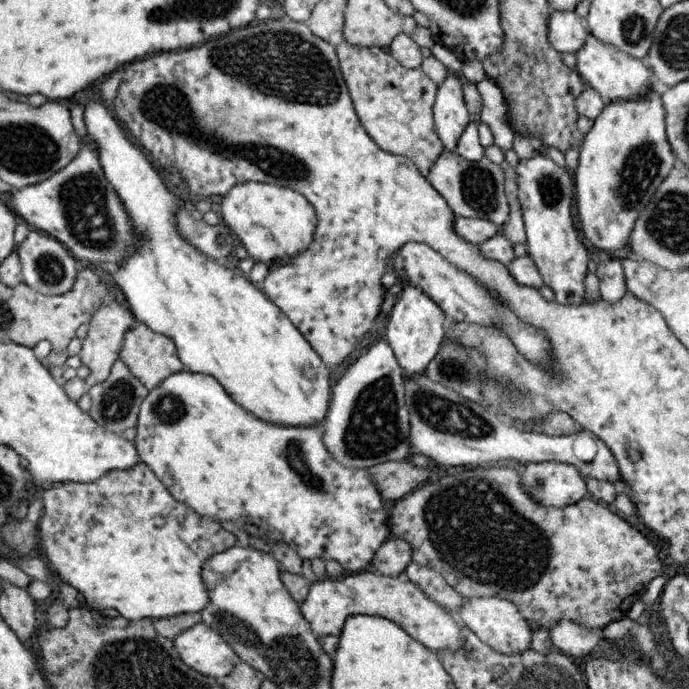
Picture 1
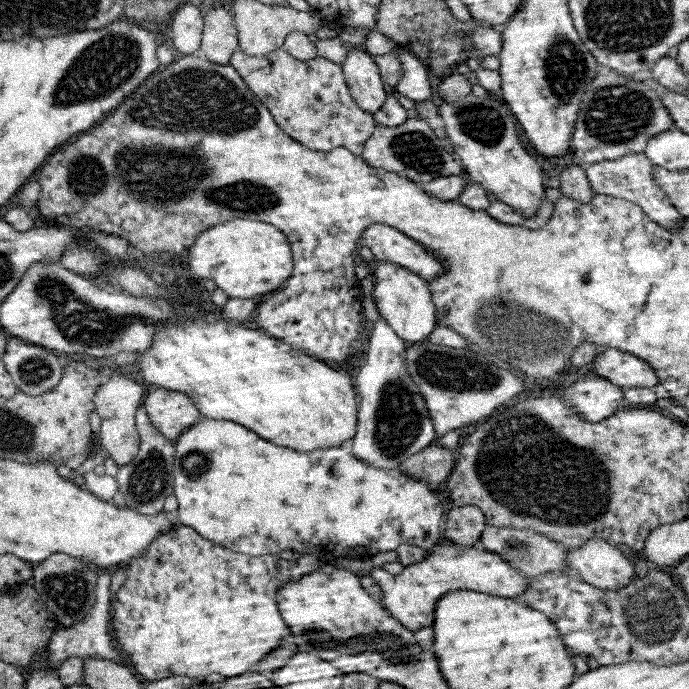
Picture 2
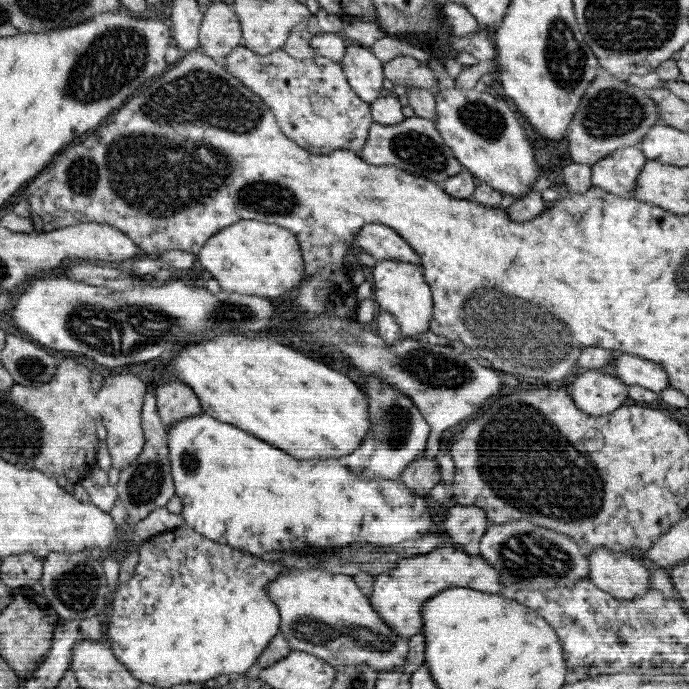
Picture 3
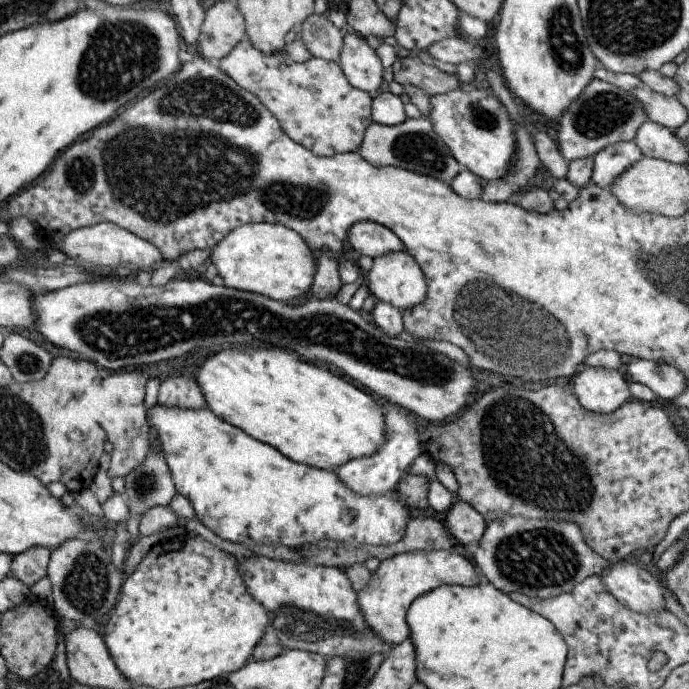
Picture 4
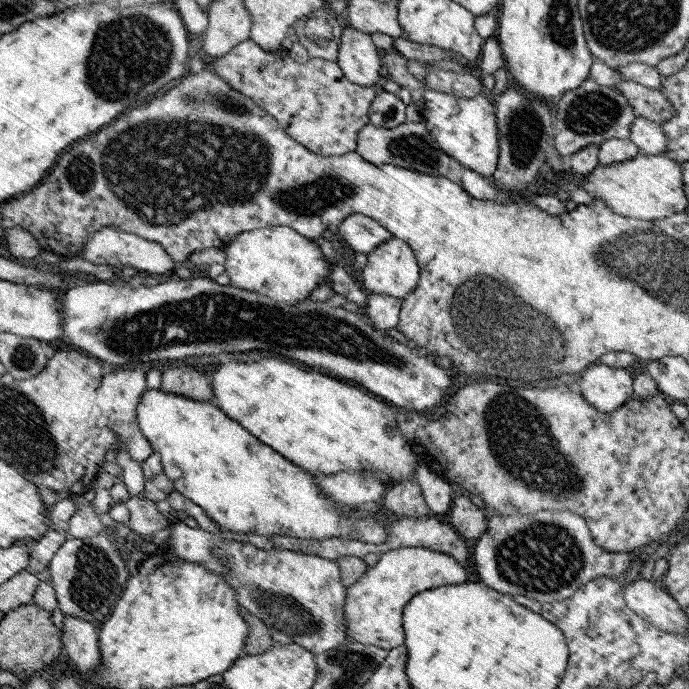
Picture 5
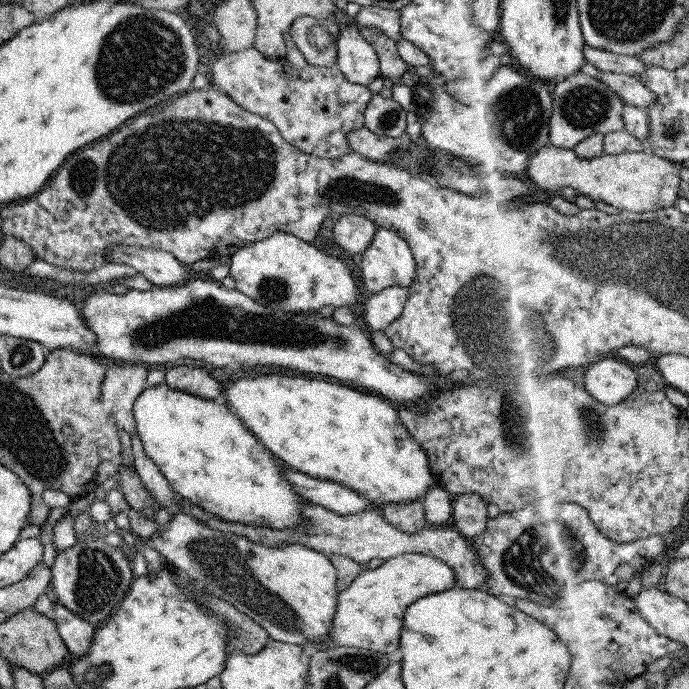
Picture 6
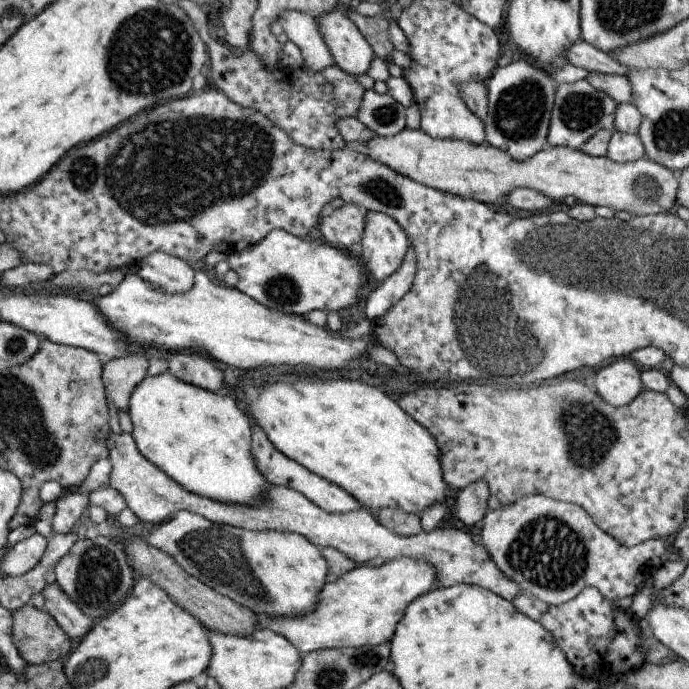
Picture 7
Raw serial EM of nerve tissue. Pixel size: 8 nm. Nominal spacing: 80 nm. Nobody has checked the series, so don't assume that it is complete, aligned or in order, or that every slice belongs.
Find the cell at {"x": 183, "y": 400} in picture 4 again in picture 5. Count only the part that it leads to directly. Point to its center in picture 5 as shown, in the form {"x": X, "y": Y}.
{"x": 187, "y": 382}

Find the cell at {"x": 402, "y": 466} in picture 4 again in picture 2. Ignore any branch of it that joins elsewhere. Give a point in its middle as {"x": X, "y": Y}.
{"x": 393, "y": 424}

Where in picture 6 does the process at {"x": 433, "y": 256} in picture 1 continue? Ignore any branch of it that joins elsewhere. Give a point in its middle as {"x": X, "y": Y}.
{"x": 353, "y": 233}

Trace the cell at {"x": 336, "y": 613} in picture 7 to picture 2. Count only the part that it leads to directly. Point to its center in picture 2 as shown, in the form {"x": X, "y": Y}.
{"x": 410, "y": 598}

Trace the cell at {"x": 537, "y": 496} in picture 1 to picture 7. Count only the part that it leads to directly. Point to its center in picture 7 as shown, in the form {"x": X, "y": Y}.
{"x": 617, "y": 384}

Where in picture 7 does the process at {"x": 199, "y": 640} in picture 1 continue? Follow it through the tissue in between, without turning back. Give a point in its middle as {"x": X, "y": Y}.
{"x": 260, "y": 663}

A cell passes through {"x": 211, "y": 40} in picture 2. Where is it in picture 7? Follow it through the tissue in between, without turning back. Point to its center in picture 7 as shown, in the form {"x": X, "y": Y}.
{"x": 237, "y": 20}

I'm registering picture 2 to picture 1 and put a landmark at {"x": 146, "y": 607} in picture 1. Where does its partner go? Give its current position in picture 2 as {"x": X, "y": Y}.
{"x": 246, "y": 659}

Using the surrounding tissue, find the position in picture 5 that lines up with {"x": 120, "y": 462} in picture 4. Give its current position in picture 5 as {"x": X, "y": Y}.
{"x": 120, "y": 462}

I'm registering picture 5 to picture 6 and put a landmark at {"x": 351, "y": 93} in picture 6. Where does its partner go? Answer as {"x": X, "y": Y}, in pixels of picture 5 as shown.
{"x": 350, "y": 88}

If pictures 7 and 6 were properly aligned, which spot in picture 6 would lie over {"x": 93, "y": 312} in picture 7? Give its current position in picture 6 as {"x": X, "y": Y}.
{"x": 94, "y": 317}

